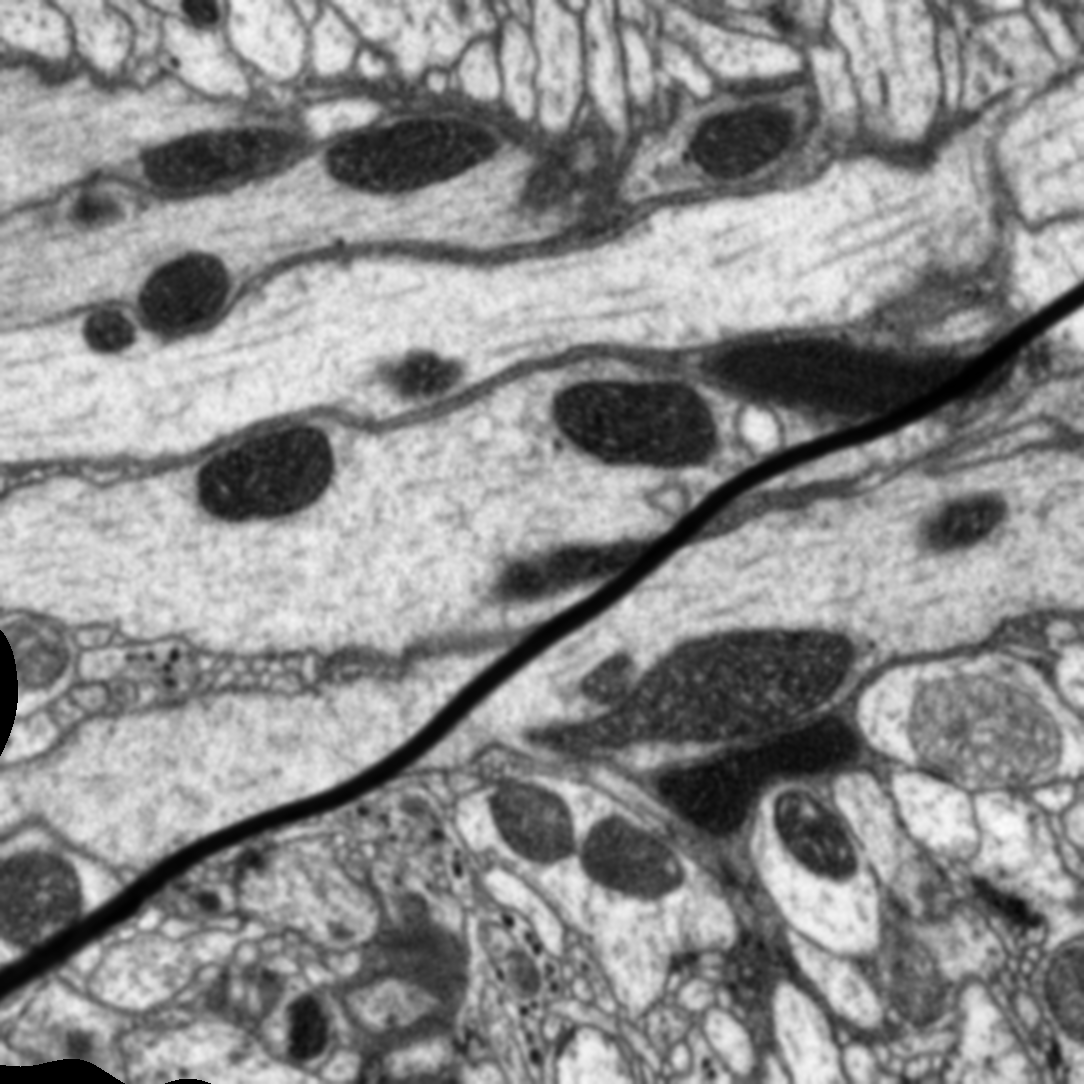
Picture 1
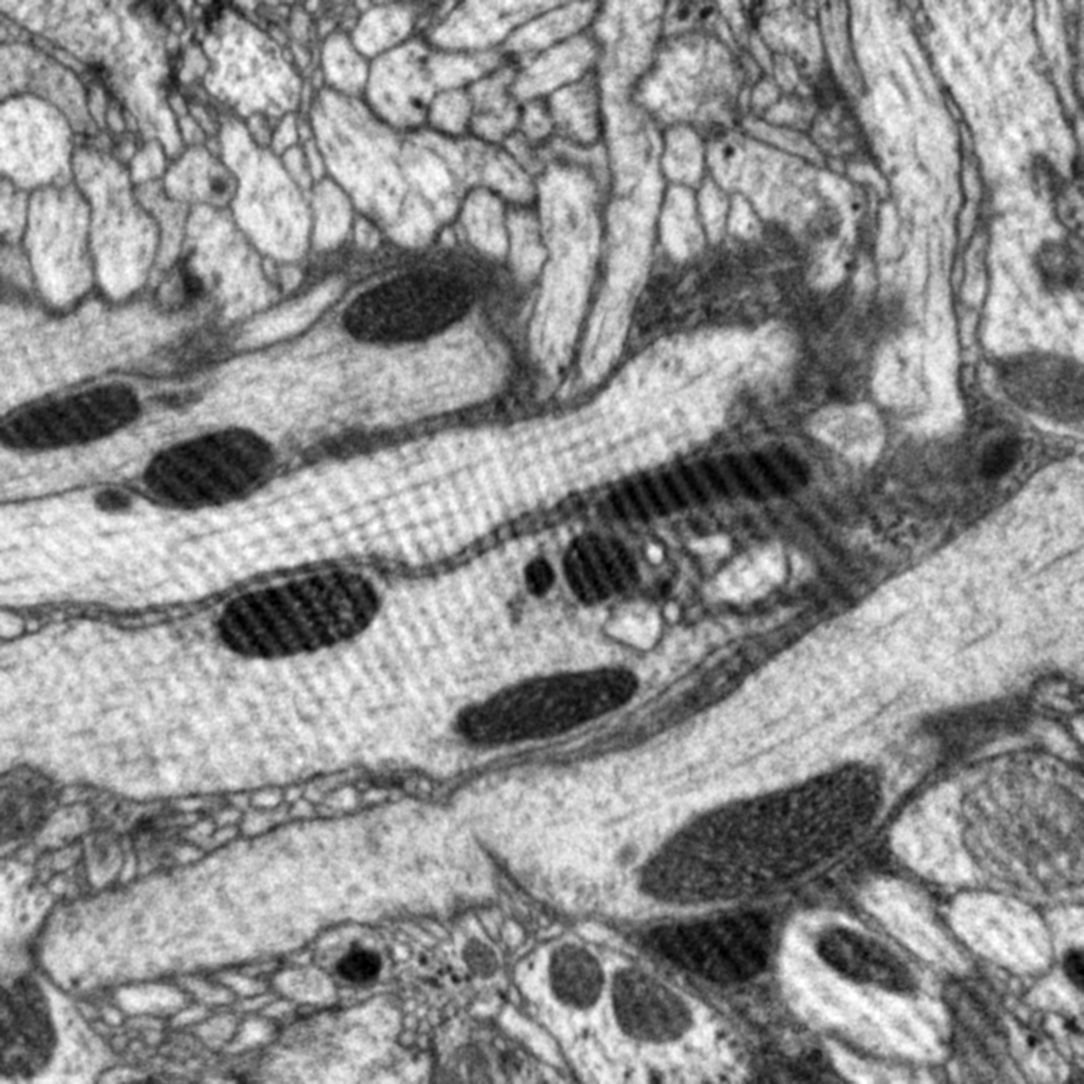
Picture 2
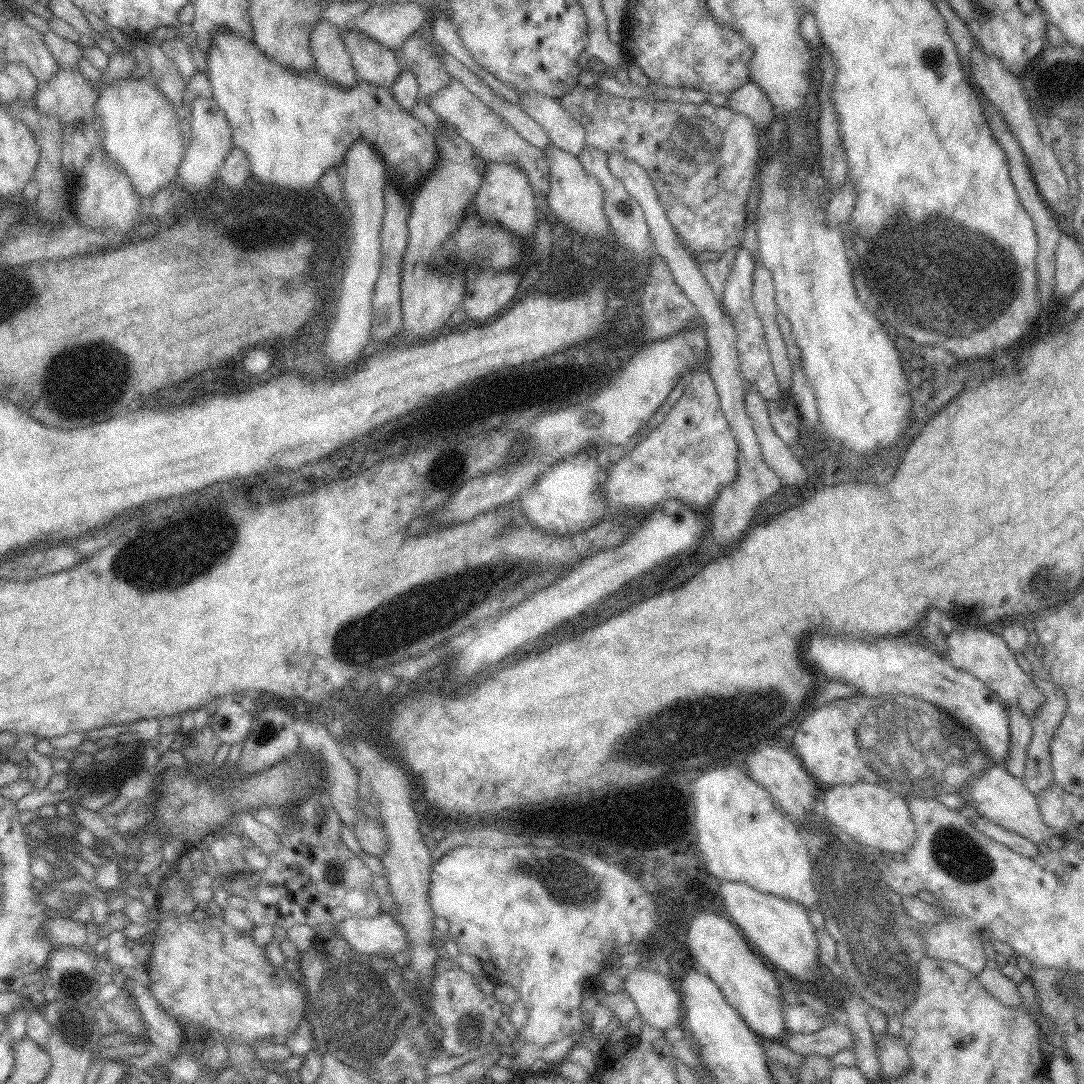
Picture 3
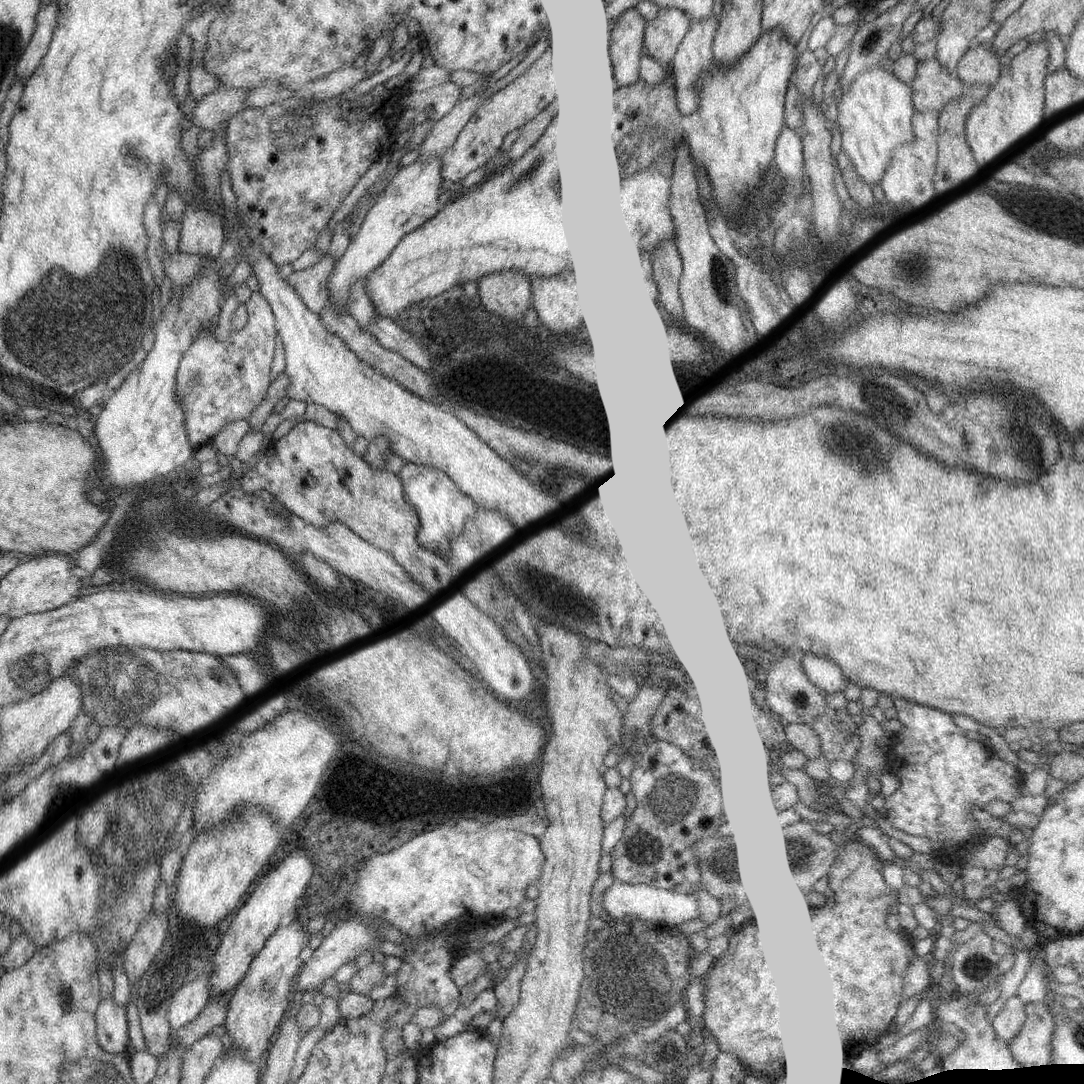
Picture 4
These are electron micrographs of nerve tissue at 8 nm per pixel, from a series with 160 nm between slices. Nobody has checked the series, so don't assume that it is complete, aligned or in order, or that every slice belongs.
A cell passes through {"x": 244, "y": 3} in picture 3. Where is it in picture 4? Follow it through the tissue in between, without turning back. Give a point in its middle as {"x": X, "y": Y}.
{"x": 787, "y": 2}

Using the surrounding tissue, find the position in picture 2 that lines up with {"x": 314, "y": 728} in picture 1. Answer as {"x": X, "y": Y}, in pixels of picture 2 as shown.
{"x": 349, "y": 844}

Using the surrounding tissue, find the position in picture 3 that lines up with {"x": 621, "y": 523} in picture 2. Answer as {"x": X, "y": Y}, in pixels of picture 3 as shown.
{"x": 553, "y": 402}

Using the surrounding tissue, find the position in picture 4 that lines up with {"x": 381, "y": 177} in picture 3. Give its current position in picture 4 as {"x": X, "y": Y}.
{"x": 660, "y": 137}

